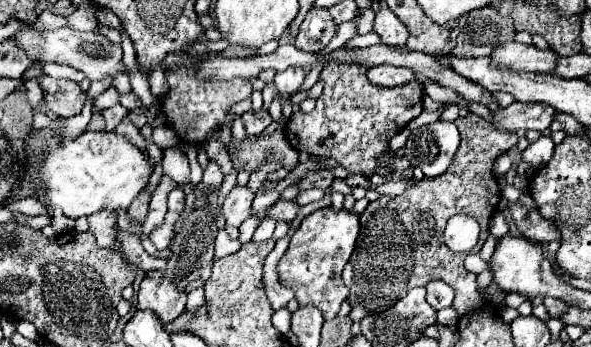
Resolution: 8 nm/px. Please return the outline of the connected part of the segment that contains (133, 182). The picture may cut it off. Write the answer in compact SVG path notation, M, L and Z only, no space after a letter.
M87 131L73 141L61 141L43 153L35 197L45 199L51 211L61 209L65 217L89 217L99 211L127 209L147 185L153 169L147 157L123 137L105 131Z

